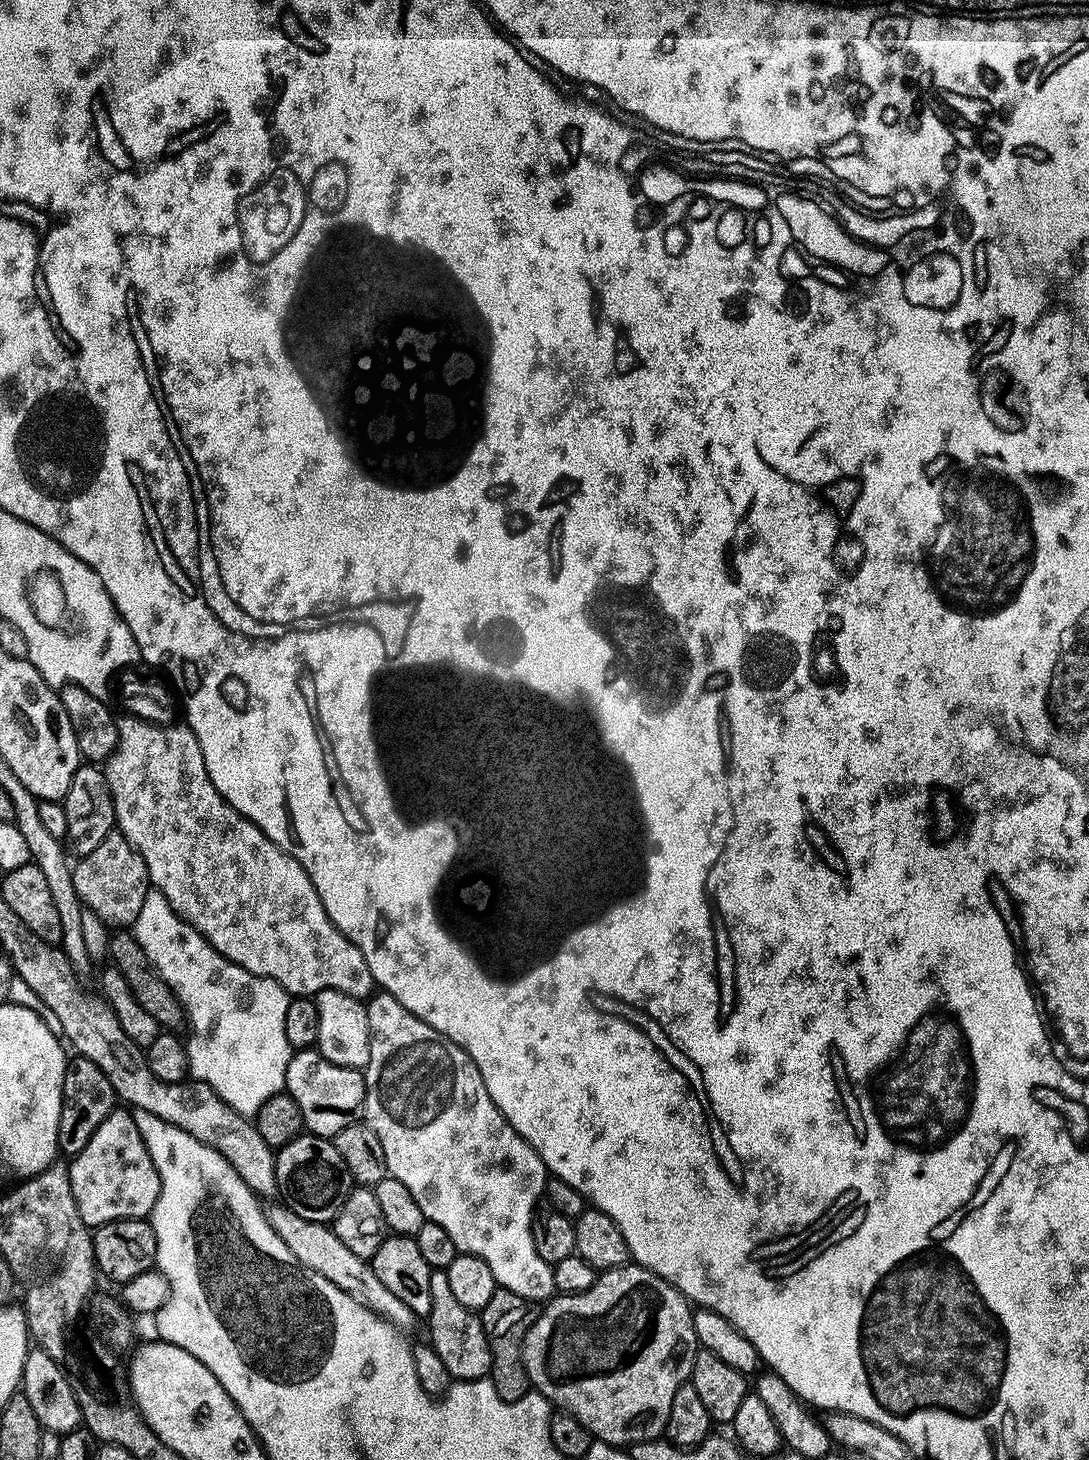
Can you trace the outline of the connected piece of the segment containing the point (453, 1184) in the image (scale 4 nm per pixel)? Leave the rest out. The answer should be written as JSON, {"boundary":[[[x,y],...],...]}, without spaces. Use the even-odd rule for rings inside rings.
{"boundary":[[[377,991],[367,1001],[367,1006],[372,1041],[370,1042],[370,1062],[368,1067],[363,1069],[364,1085],[366,1086],[363,1119],[370,1126],[370,1130],[374,1130],[374,1134],[378,1134],[378,1139],[382,1142],[382,1151],[386,1153],[388,1174],[398,1178],[398,1182],[403,1182],[409,1188],[410,1194],[414,1194],[425,1220],[442,1226],[442,1230],[446,1230],[446,1234],[450,1234],[450,1239],[454,1242],[457,1253],[465,1252],[471,1256],[482,1258],[482,1262],[486,1262],[486,1266],[490,1266],[490,1270],[494,1270],[494,1278],[499,1287],[533,1302],[547,1301],[556,1292],[552,1277],[552,1265],[547,1264],[540,1257],[532,1237],[532,1214],[541,1203],[544,1196],[544,1186],[550,1179],[550,1173],[545,1168],[542,1158],[538,1158],[538,1154],[514,1130],[514,1126],[510,1126],[510,1122],[506,1122],[506,1118],[500,1113],[498,1106],[494,1106],[490,1094],[486,1094],[486,1082],[480,1083],[480,1088],[460,1088],[460,1084],[468,1084],[468,1080],[460,1080],[460,1072],[464,1072],[464,1076],[468,1076],[468,1068],[464,1068],[464,1064],[468,1064],[472,1060],[468,1057],[467,1052],[463,1052],[458,1045],[450,1042],[450,1038],[438,1034],[438,1030],[434,1030],[434,1026],[426,1026],[426,1022],[422,1022],[417,1016],[410,1014],[410,1010],[403,1008],[388,992]],[[476,1108],[485,1108],[488,1111],[484,1116],[484,1120],[488,1124],[476,1124],[475,1118],[472,1117]]]}

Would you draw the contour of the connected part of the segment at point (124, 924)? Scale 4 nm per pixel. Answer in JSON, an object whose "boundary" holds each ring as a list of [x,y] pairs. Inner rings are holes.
{"boundary":[[[113,830],[97,849],[76,863],[72,868],[72,880],[83,907],[98,914],[109,927],[128,928],[135,925],[145,896],[151,889],[151,880],[145,859],[134,850],[129,840],[119,830]]]}

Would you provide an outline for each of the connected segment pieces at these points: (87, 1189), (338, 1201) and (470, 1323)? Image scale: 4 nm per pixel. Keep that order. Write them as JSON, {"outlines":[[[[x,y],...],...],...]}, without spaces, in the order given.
{"outlines":[[[[117,1107],[102,1122],[104,1128],[104,1144],[86,1142],[86,1150],[82,1154],[71,1157],[68,1164],[70,1174],[70,1190],[74,1190],[74,1202],[78,1206],[78,1214],[82,1222],[89,1226],[99,1226],[115,1220],[138,1220],[151,1217],[152,1207],[158,1202],[160,1179],[158,1170],[150,1158],[148,1148],[140,1133],[141,1125],[136,1124],[137,1117],[127,1107]]],[[[301,1134],[276,1152],[276,1177],[283,1203],[306,1222],[331,1225],[352,1193],[354,1181],[335,1143],[326,1136]]],[[[443,1270],[433,1271],[430,1278],[430,1314],[426,1317],[426,1324],[429,1336],[427,1339],[438,1354],[438,1358],[442,1358],[442,1363],[453,1381],[482,1380],[491,1373],[492,1351],[486,1338],[486,1330],[477,1313],[456,1301]]]]}

